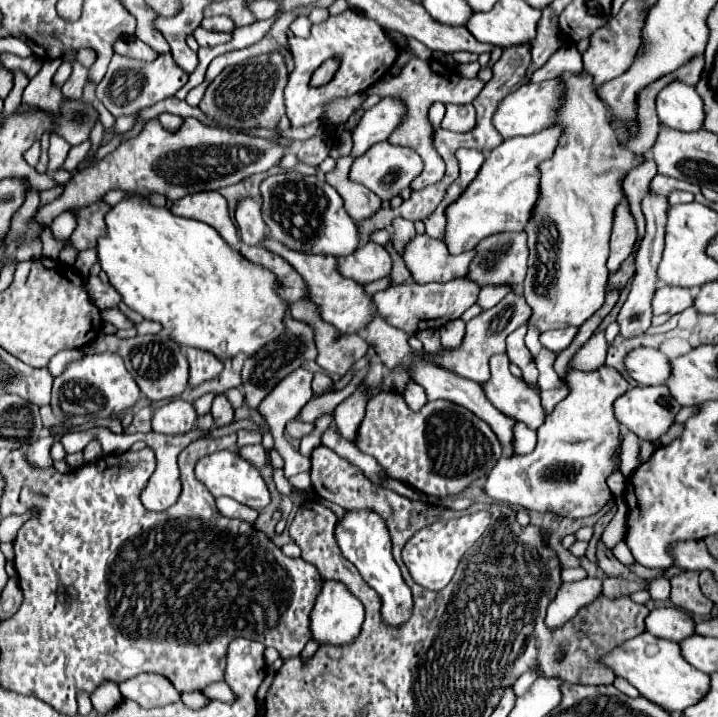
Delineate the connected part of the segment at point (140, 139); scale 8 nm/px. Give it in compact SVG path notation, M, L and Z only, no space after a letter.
M185 118L177 132L165 130L159 120L149 120L135 138L123 142L99 164L77 172L57 200L39 206L35 220L43 226L49 226L53 218L57 218L61 212L71 208L85 208L103 198L113 188L135 192L143 198L147 198L151 192L159 192L173 202L193 192L219 190L237 184L253 174L265 172L271 166L279 164L281 156L283 148L273 144L271 140L211 128L201 124L197 118Z

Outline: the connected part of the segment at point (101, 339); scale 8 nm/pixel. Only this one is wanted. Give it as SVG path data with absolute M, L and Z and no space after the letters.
M161 332L161 334L155 334L155 336L133 336L133 338L127 338L127 340L121 340L117 336L99 334L91 344L87 344L83 348L85 354L101 354L101 352L117 354L117 350L119 350L119 356L123 358L129 374L135 378L137 386L141 388L141 392L151 402L177 398L187 388L189 366L187 366L185 352L177 342L173 342L169 338L167 332Z

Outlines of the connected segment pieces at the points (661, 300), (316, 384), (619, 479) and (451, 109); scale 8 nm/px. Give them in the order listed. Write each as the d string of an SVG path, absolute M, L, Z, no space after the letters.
M661 286L655 296L653 296L653 312L655 316L659 314L679 314L687 308L693 306L693 296L687 288L677 288L677 286Z
M317 372L313 376L313 392L315 392L315 396L323 396L327 392L333 392L333 380L327 374Z
M615 470L607 479L607 485L615 497L619 497L625 490L625 477L620 470Z
M447 104L447 112L441 122L441 128L465 133L475 128L475 125L476 110L471 104Z

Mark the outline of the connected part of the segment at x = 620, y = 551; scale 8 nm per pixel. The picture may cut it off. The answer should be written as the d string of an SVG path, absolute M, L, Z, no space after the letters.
M625 538L613 548L613 554L615 554L617 560L621 560L623 564L631 564L631 562L633 562L633 556L631 556L631 552L629 552L629 546L627 546Z

